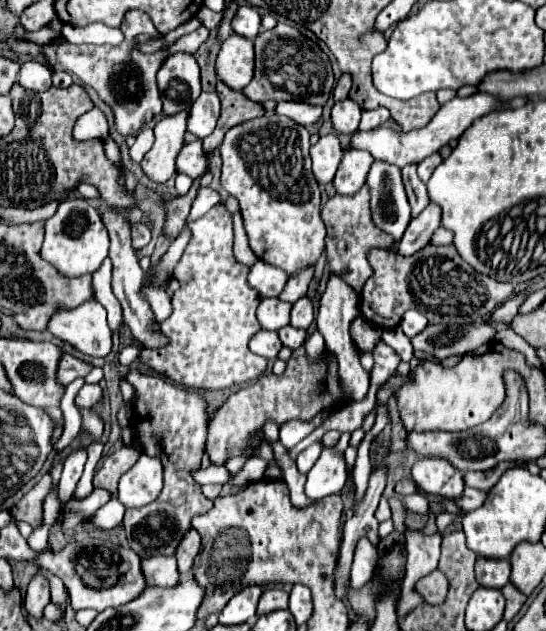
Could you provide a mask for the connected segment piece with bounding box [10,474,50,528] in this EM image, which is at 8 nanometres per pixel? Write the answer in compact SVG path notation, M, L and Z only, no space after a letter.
M46 474L10 512L16 520L28 522L32 528L42 526L42 502L50 492L50 476Z

